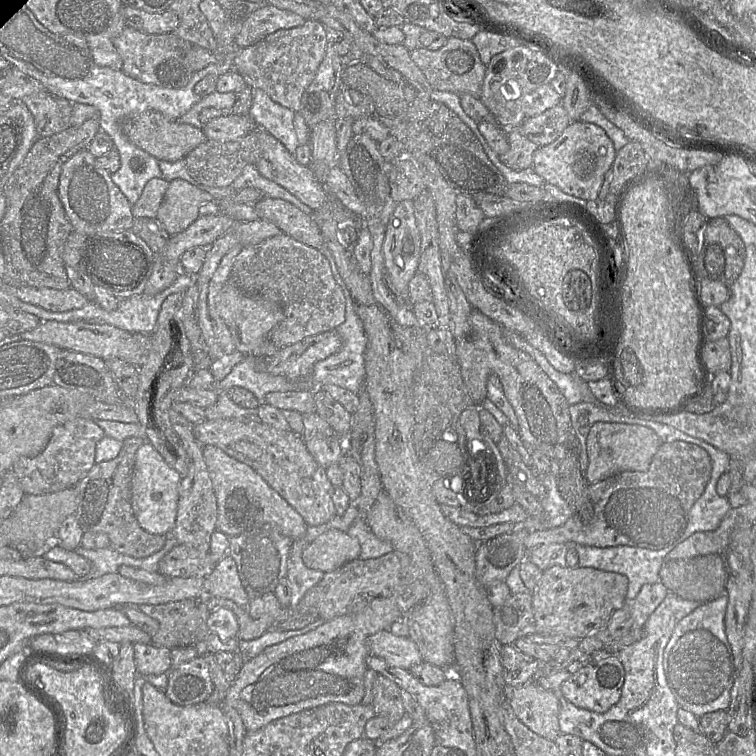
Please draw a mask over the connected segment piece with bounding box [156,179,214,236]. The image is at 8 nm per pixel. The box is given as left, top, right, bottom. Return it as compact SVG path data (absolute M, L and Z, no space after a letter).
M182 179L169 182L156 219L168 235L184 231L199 217L199 207L213 196Z

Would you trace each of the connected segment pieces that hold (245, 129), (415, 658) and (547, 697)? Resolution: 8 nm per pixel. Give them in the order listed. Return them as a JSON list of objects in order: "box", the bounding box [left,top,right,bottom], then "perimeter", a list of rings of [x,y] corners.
[{"box":[202,114,256,142],"perimeter":[[[225,114],[208,121],[202,130],[208,140],[227,142],[245,136],[256,126],[248,114]]]},{"box":[367,630,422,670],"perimeter":[[[389,630],[378,631],[367,640],[369,653],[387,664],[409,670],[422,661],[417,645],[409,637],[395,636]]]},{"box":[509,682,561,742],"perimeter":[[[528,682],[511,690],[509,703],[516,717],[539,736],[555,742],[561,734],[558,724],[560,702],[553,691],[545,690],[535,682]]]}]

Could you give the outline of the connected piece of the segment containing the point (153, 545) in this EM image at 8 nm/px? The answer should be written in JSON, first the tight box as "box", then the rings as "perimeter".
{"box":[75,437,165,558],"perimeter":[[[130,437],[123,441],[118,456],[112,460],[95,463],[90,471],[75,486],[78,497],[76,518],[83,532],[105,533],[110,546],[121,554],[133,558],[146,558],[163,548],[165,536],[151,534],[143,530],[131,506],[131,480],[134,472],[135,456],[145,442],[140,437]]]}

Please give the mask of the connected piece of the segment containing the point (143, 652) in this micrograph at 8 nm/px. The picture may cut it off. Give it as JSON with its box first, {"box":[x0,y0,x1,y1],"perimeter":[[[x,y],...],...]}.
{"box":[133,643,171,676],"perimeter":[[[134,643],[133,649],[139,676],[157,676],[171,670],[171,649],[152,643]]]}

